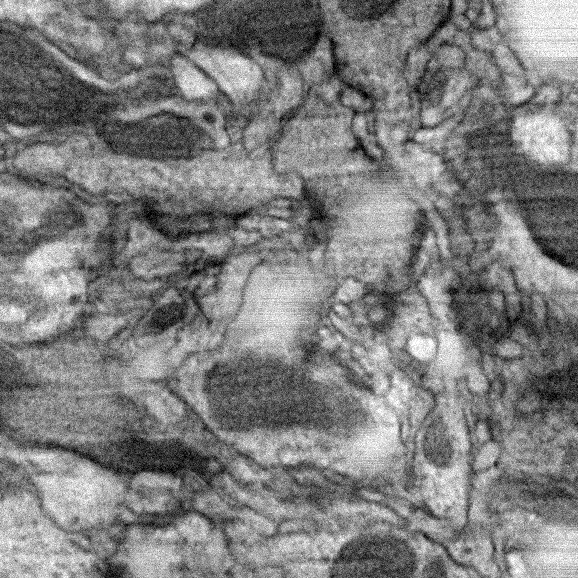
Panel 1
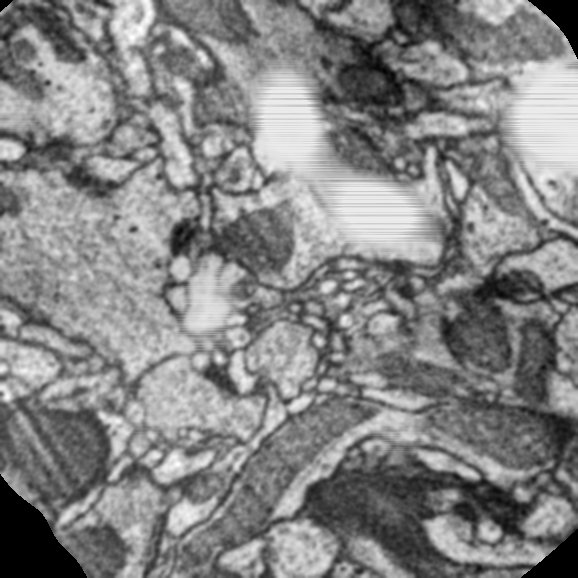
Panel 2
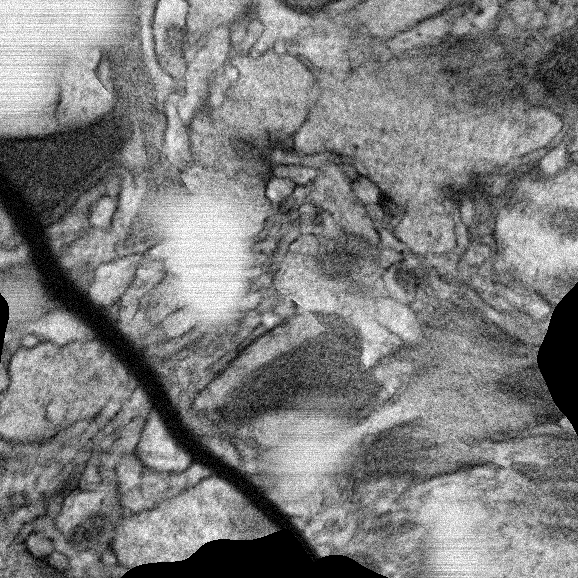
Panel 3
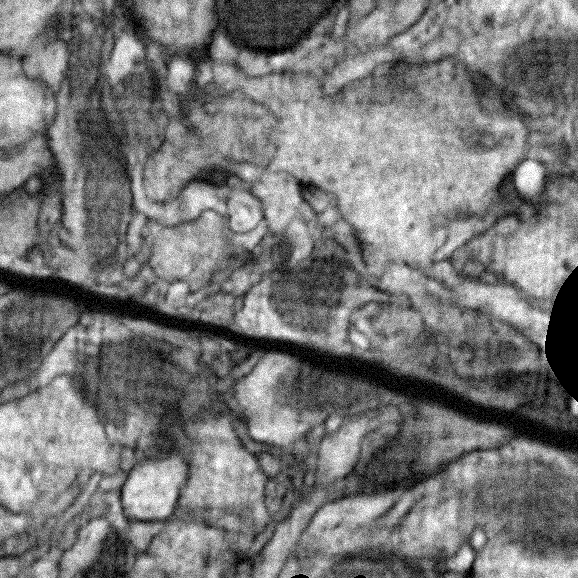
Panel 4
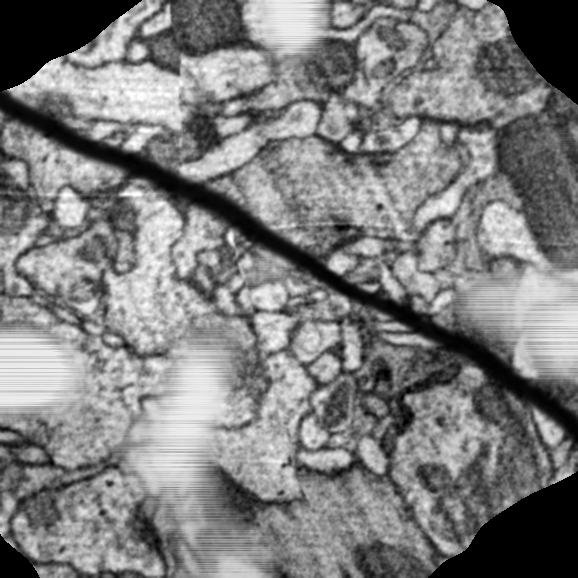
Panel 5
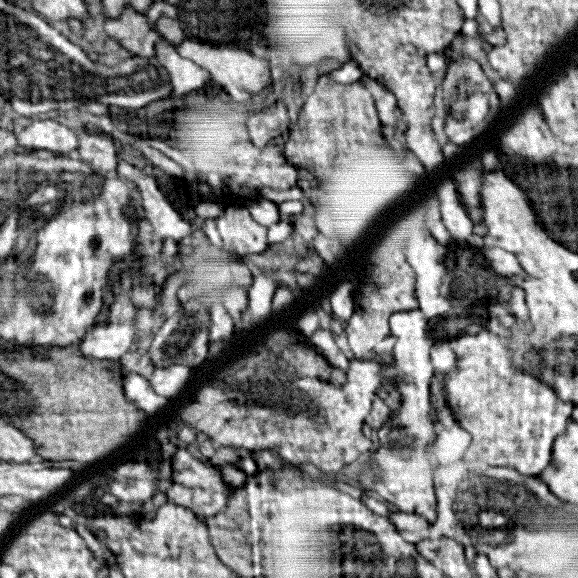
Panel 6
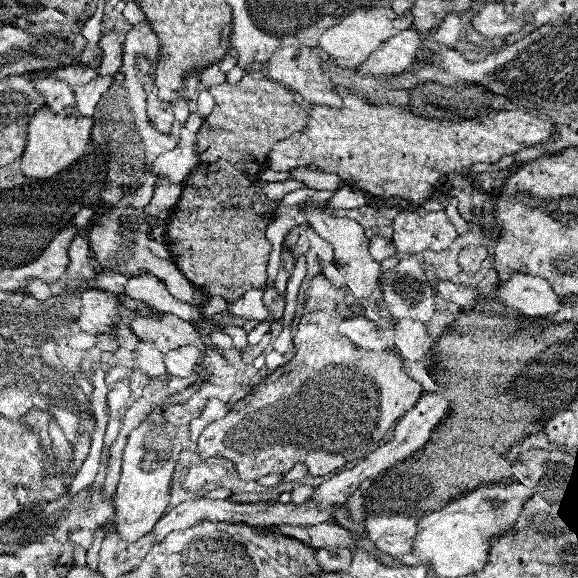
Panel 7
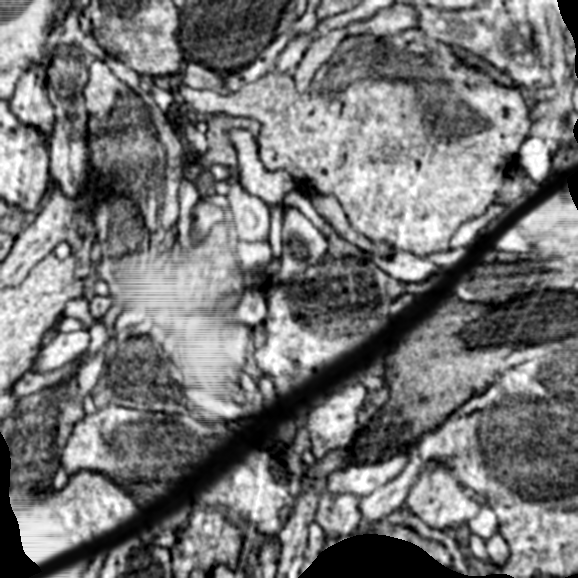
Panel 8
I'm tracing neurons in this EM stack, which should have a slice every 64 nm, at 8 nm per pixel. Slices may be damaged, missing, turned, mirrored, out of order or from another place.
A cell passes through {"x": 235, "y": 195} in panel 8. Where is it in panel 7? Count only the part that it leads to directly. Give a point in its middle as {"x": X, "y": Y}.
{"x": 278, "y": 229}

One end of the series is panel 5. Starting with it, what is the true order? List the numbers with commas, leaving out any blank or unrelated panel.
5, 6, 1, 7, 3, 2, 4, 8

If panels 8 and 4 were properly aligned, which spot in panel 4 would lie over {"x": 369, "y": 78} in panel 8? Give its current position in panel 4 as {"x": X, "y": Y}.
{"x": 395, "y": 103}

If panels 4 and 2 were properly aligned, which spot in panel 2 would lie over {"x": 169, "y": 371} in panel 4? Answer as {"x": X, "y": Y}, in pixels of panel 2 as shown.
{"x": 455, "y": 315}

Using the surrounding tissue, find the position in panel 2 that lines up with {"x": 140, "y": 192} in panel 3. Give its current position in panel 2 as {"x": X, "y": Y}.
{"x": 331, "y": 441}

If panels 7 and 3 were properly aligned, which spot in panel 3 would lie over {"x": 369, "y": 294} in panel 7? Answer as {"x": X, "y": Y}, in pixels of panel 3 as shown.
{"x": 375, "y": 283}

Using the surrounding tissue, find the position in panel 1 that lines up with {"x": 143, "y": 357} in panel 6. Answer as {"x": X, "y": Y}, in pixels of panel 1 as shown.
{"x": 122, "y": 344}

